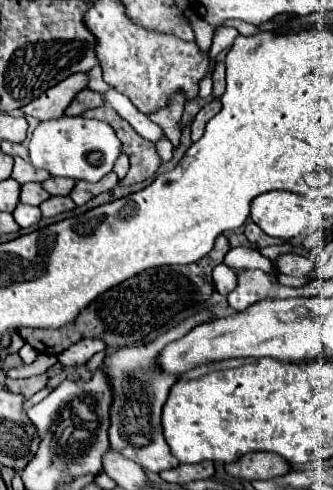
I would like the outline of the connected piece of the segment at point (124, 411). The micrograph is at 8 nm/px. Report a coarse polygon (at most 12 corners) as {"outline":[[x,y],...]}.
{"outline":[[197,314],[147,346],[113,352],[101,366],[117,386],[111,450],[149,472],[175,468],[161,408],[177,378],[157,352]]}

